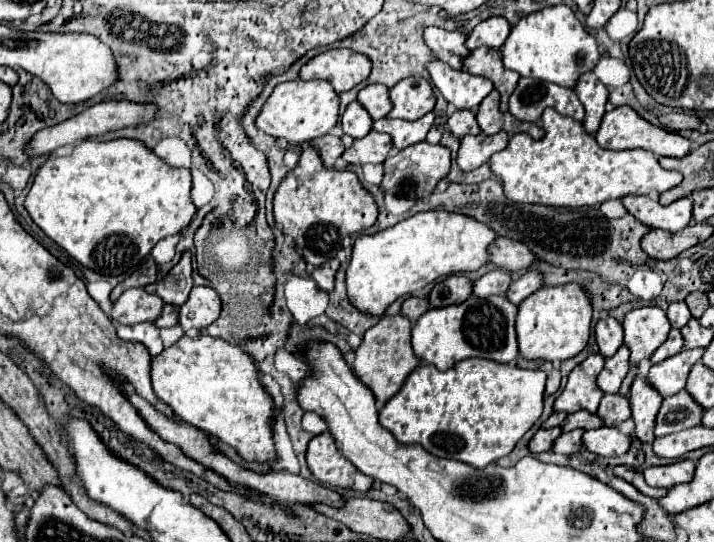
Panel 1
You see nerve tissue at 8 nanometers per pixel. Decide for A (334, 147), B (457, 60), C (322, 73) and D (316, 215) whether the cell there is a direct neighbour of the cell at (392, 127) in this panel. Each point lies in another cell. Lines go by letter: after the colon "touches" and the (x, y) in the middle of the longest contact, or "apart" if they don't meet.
A: apart
B: apart
C: apart
D: apart

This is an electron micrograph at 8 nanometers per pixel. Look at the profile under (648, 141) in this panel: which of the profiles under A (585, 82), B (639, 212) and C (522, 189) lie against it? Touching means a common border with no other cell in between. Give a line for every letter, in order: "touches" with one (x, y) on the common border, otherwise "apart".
A: touches (600, 123)
B: apart
C: touches (624, 149)

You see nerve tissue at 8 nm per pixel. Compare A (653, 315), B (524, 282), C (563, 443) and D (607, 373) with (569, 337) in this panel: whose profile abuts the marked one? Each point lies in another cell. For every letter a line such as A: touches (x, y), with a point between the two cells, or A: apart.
A: apart
B: touches (529, 295)
C: apart
D: apart

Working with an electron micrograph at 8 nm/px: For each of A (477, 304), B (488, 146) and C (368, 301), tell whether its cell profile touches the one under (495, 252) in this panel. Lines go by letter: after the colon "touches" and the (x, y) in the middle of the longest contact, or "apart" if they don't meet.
A: apart
B: apart
C: touches (487, 249)

